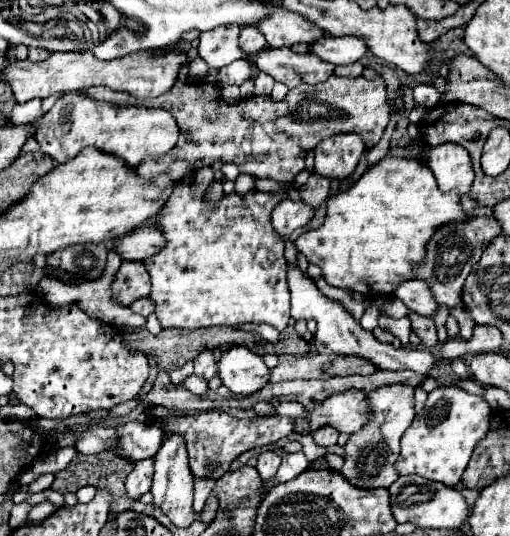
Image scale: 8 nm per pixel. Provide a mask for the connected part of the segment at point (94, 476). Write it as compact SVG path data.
M101 452L101 454L95 454L95 456L85 456L85 454L77 454L69 466L61 472L55 474L55 482L53 482L53 490L65 494L65 492L77 492L79 488L83 486L95 486L97 490L107 490L111 492L113 496L113 502L111 502L111 510L113 514L117 512L125 512L131 508L133 500L127 498L125 494L125 488L123 488L123 482L127 478L127 474L133 470L133 462L127 462L125 458L119 458L115 456L113 452Z

